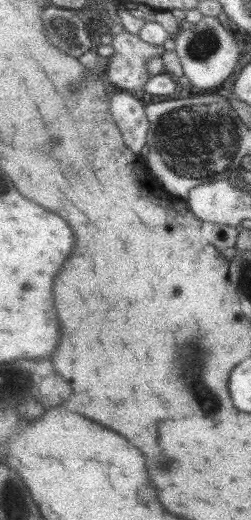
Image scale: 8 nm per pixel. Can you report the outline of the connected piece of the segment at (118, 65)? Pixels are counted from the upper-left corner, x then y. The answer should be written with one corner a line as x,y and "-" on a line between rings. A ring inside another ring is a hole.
124,30
111,35
110,45
113,53
105,66
104,81
110,89
134,92
139,96
144,84
151,77
146,70
145,62
161,54
164,49
162,46
140,41
137,34
130,34

